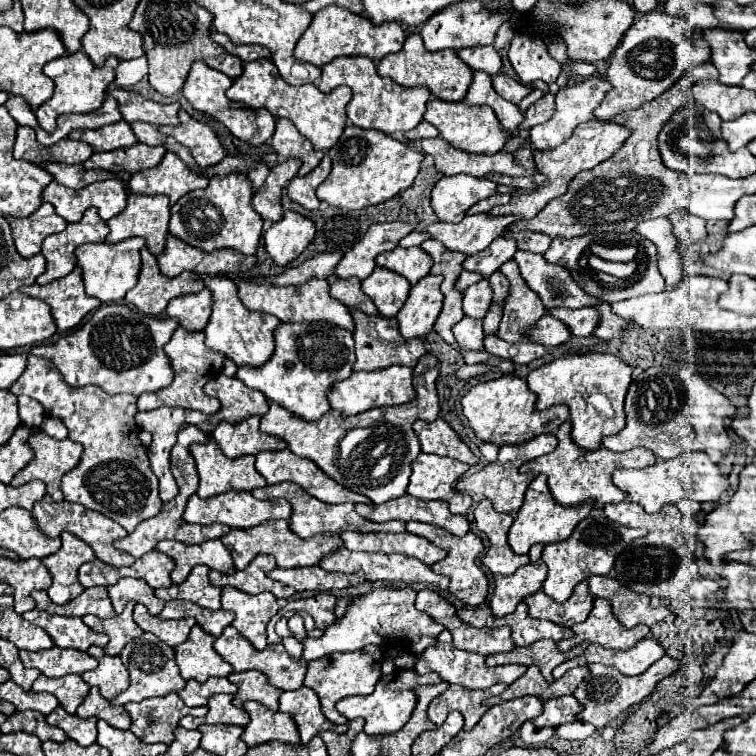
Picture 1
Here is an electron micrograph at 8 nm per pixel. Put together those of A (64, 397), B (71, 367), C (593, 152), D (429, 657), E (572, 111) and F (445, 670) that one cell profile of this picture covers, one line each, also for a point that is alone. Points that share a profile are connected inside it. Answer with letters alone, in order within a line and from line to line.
A
B
C
D F
E

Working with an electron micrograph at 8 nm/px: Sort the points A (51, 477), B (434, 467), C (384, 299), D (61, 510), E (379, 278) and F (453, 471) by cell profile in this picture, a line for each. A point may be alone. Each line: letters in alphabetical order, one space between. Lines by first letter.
A
B F
C E
D

